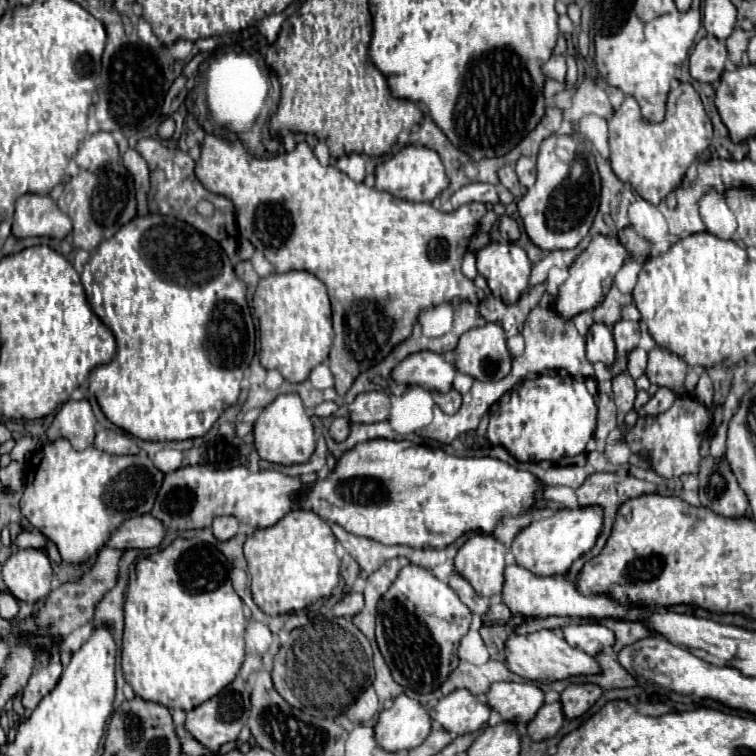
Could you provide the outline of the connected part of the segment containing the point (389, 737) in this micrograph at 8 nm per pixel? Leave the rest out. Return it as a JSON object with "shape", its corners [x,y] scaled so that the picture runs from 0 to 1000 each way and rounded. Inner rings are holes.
{"shape":[[[529,918],[521,926],[519,939],[503,942],[503,950],[497,958],[497,979],[513,995],[529,995],[532,989],[545,992],[545,989],[556,987],[561,981],[561,976],[566,976],[569,966],[571,966],[571,950],[566,944],[566,937],[558,929],[553,929],[537,918]]]}

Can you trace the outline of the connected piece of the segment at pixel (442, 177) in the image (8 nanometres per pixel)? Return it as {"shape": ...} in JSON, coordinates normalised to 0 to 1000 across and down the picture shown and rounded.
{"shape":[[[534,193],[526,204],[521,204],[513,214],[497,220],[497,251],[516,254],[524,262],[545,265],[545,267],[571,267],[585,251],[595,243],[587,217],[577,198],[563,193]]]}

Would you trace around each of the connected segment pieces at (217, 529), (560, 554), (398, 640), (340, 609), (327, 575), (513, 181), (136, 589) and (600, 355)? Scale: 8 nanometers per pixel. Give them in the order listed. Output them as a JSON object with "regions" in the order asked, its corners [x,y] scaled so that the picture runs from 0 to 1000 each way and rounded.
{"regions":[[[[307,683],[283,685],[280,701],[283,701],[283,709],[286,709],[288,714],[302,714],[302,712],[307,712],[307,709],[315,704],[315,688],[307,685]]],[[[794,669],[735,675],[730,683],[709,688],[698,698],[693,698],[677,717],[675,730],[680,733],[680,741],[688,749],[704,754],[712,762],[746,759],[759,741],[765,741],[770,733],[783,728],[783,722],[794,709],[796,693],[799,693],[799,675],[794,675]]],[[[540,746],[500,796],[497,849],[526,905],[556,918],[577,913],[603,884],[603,860],[619,836],[624,810],[608,796],[603,783],[569,754]]],[[[460,783],[452,794],[447,794],[447,796],[442,799],[439,810],[442,810],[444,815],[458,815],[458,817],[463,817],[463,815],[474,812],[474,810],[479,807],[479,802],[481,802],[479,786],[474,786],[474,783]]],[[[384,675],[365,696],[341,698],[323,717],[323,735],[333,762],[333,788],[352,812],[394,810],[423,791],[434,791],[450,767],[450,741],[444,735],[444,709],[437,693],[418,677]]],[[[669,217],[669,220],[664,220],[659,225],[659,235],[661,235],[661,243],[667,243],[680,259],[685,259],[685,262],[690,259],[690,246],[688,246],[685,233],[683,233],[683,228],[680,228],[680,222],[675,217]]],[[[233,712],[209,733],[183,741],[177,759],[164,796],[164,897],[190,926],[254,939],[299,910],[323,873],[325,817],[302,765],[302,743],[278,720]]],[[[786,426],[778,434],[775,442],[775,474],[780,479],[799,479],[799,481],[810,481],[812,479],[812,450],[810,450],[810,439],[802,434],[802,429],[796,426]]]]}

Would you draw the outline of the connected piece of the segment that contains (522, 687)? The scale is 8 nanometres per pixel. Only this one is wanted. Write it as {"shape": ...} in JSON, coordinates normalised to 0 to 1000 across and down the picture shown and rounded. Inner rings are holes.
{"shape":[[[656,902],[646,915],[646,931],[661,942],[664,952],[698,958],[720,931],[720,915],[706,902]]]}

